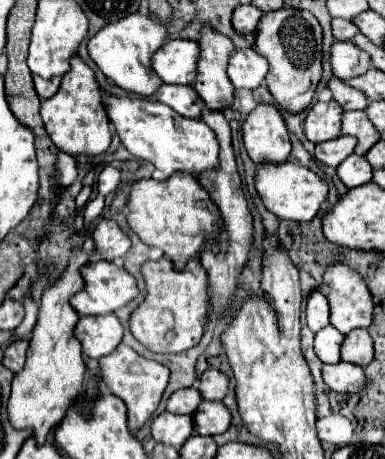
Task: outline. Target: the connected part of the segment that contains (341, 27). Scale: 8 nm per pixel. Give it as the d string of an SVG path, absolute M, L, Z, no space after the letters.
M333 19L333 35L341 35L335 37L337 41L349 41L357 35L357 25L353 25L353 21L347 19Z

